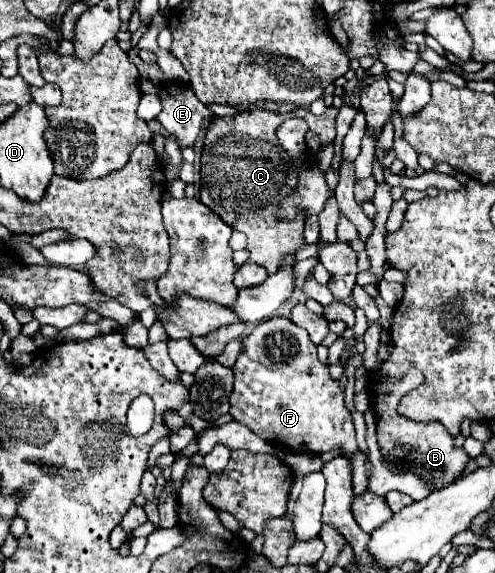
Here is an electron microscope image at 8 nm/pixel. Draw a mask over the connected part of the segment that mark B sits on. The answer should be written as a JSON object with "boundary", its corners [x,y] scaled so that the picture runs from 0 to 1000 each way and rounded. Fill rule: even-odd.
{"boundary":[[[828,646],[808,667],[788,667],[776,663],[768,653],[764,656],[747,656],[747,677],[743,688],[752,695],[752,716],[760,719],[764,729],[764,775],[768,785],[776,792],[780,806],[796,806],[800,796],[792,792],[792,785],[800,782],[800,775],[824,775],[836,782],[836,789],[824,796],[824,803],[832,806],[832,824],[848,824],[861,838],[877,838],[881,852],[893,852],[897,845],[909,845],[917,838],[921,827],[929,827],[941,813],[941,806],[949,803],[941,796],[941,789],[933,782],[917,778],[917,764],[893,747],[893,740],[865,740],[865,736],[836,736],[820,726],[808,726],[800,719],[800,709],[808,702],[808,695],[828,684],[832,677],[840,677],[844,670],[853,670],[853,653],[844,646]]]}

